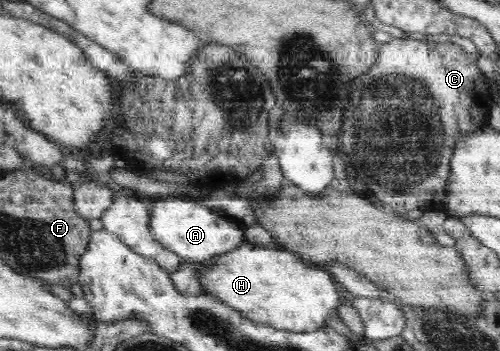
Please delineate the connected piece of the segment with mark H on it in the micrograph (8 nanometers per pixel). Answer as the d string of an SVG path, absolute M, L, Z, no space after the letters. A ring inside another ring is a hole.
M244 241L244 245L216 256L211 264L204 264L198 274L202 291L218 296L257 324L269 324L281 330L319 330L325 326L326 319L344 305L344 299L336 289L337 283L332 281L327 268L308 265L302 256L298 257L287 248L272 249L248 245L248 241Z

